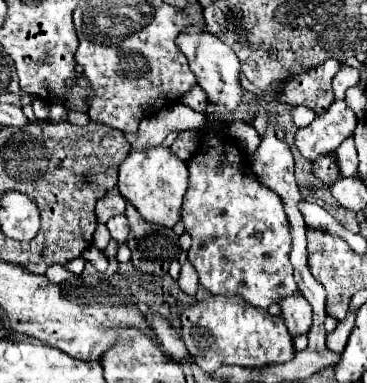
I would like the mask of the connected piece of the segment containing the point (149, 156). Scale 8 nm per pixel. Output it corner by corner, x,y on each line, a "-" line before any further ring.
154,146
144,152
130,152
120,166
118,190
144,220
172,228
180,220
182,198
188,192
188,168
172,154
170,148

